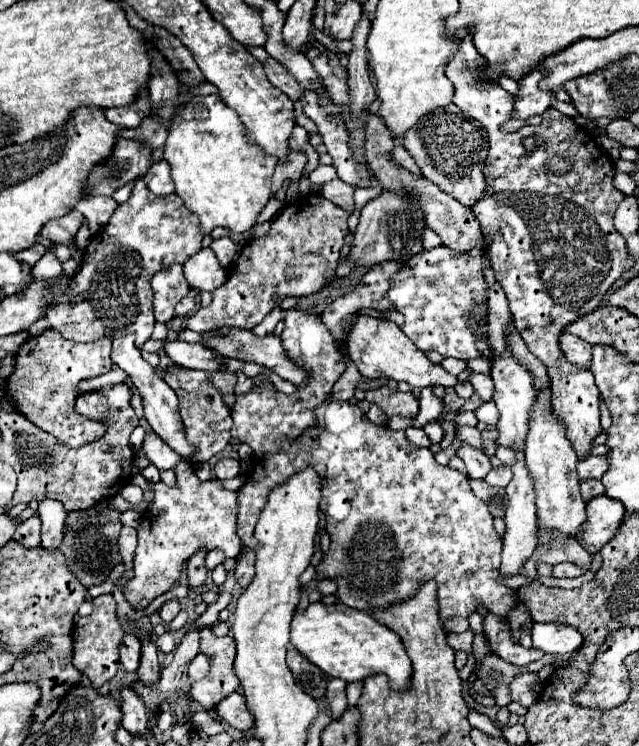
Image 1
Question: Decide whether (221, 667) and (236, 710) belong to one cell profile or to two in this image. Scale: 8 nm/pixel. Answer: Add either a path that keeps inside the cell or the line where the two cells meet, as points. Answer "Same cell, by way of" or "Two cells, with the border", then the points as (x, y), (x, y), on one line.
Two cells, with the border (214, 713), (215, 708), (218, 706), (218, 703), (222, 701), (222, 699), (225, 699), (228, 695), (230, 695), (231, 692), (238, 690)

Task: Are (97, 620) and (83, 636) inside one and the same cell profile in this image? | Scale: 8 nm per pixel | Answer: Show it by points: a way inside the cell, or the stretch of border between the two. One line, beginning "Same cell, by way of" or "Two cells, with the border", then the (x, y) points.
Same cell, by way of (90, 627)

